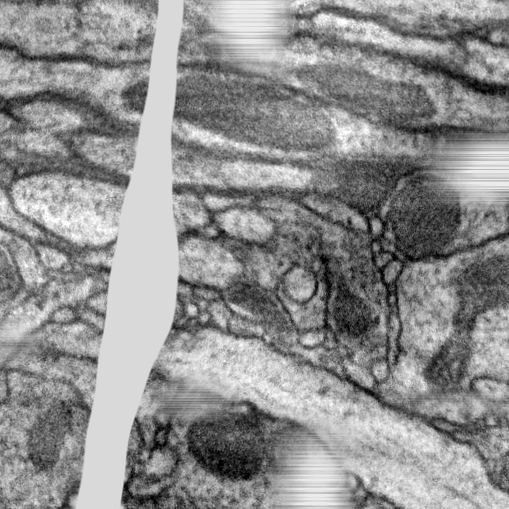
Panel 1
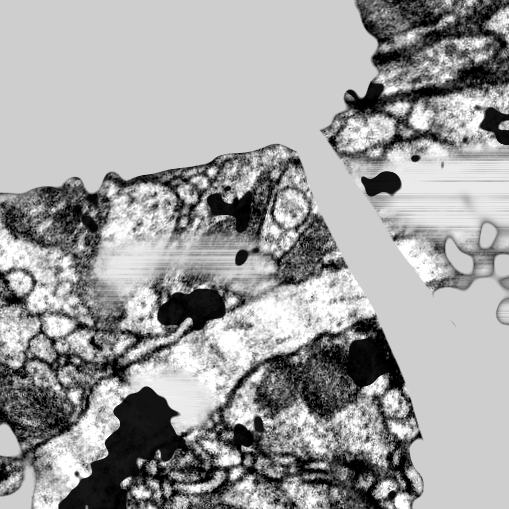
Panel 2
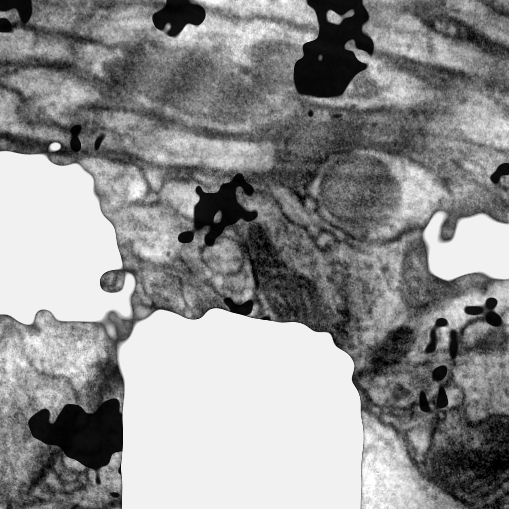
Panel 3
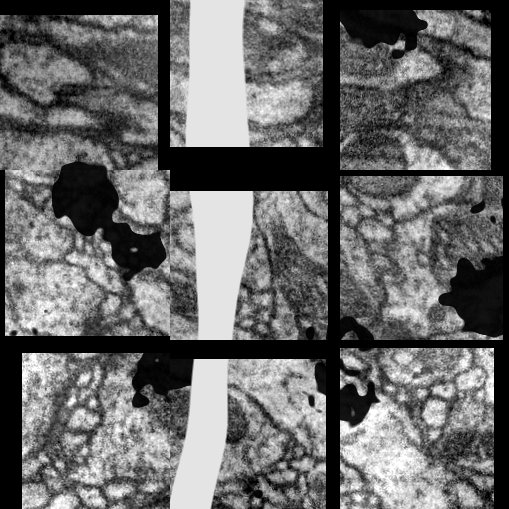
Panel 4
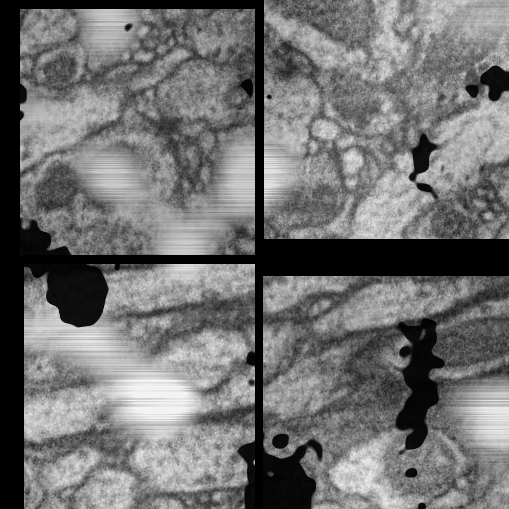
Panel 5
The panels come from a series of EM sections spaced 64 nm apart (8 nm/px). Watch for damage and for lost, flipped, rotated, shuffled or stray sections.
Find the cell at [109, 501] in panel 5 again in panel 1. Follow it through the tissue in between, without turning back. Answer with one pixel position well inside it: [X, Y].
[203, 262]

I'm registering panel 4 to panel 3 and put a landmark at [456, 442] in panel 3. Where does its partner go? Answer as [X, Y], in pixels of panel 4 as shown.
[471, 421]

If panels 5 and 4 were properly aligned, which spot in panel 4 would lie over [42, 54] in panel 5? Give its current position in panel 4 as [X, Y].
[245, 288]

